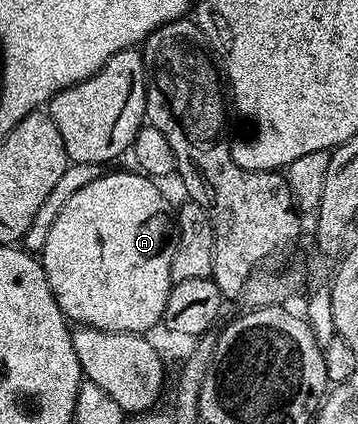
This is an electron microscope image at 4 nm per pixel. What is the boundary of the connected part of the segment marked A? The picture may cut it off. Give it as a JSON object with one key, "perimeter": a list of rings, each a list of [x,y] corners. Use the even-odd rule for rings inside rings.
{"perimeter":[[[106,171],[95,182],[83,186],[83,190],[76,192],[72,196],[71,202],[67,202],[67,206],[63,206],[63,210],[59,210],[59,218],[55,218],[55,222],[51,226],[51,234],[47,234],[47,242],[39,253],[39,259],[45,268],[47,282],[51,286],[53,296],[56,298],[61,311],[65,313],[70,321],[76,322],[78,320],[76,322],[78,325],[107,330],[108,332],[145,334],[148,333],[148,328],[153,328],[156,324],[160,325],[162,323],[165,307],[167,306],[167,298],[169,297],[169,289],[175,283],[171,278],[171,262],[177,249],[177,225],[175,223],[174,209],[172,207],[169,209],[169,204],[165,201],[164,194],[153,185],[156,183],[140,171],[132,171]]]}

